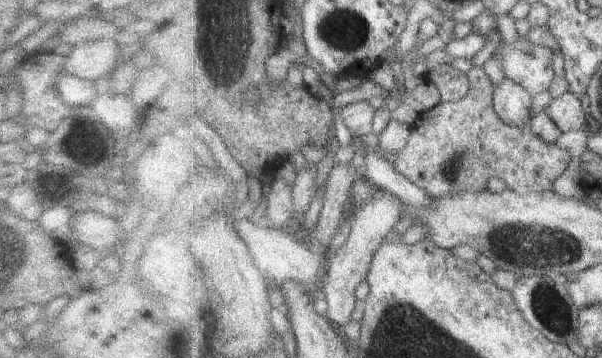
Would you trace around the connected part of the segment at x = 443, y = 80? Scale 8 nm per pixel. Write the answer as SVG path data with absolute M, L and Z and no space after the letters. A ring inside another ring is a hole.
M451 62L436 65L427 72L425 80L434 82L440 89L443 100L448 102L466 98L471 89L470 71L459 70Z

